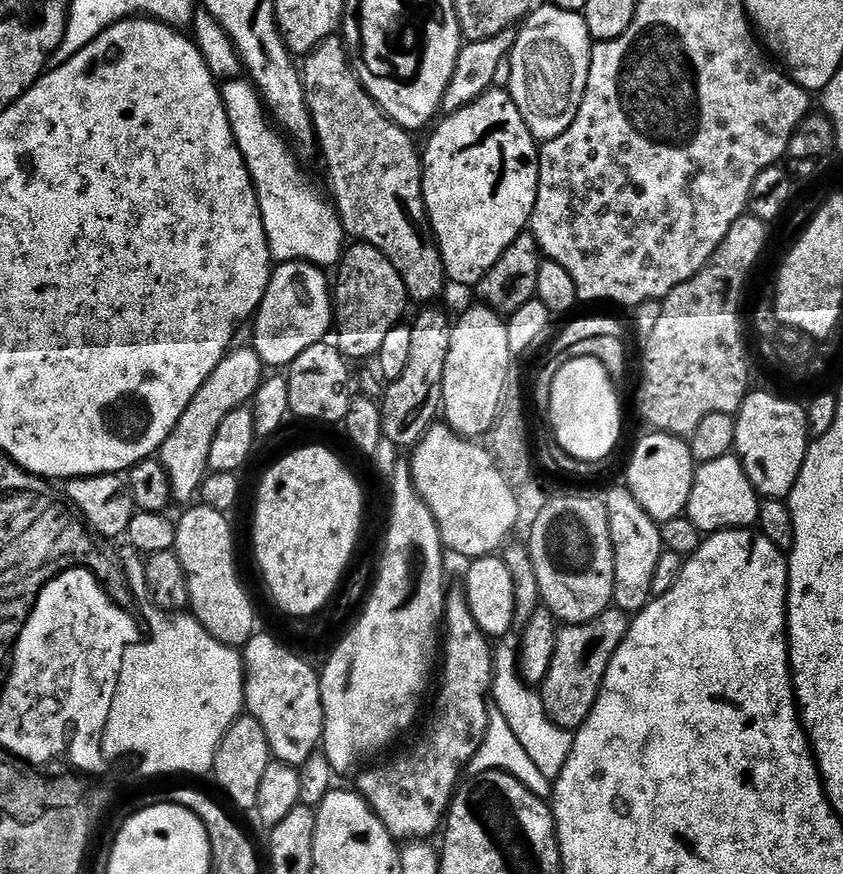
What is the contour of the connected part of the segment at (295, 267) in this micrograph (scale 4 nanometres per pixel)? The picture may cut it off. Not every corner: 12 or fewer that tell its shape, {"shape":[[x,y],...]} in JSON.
{"shape":[[277,263],[250,347],[287,369],[334,328],[323,267]]}

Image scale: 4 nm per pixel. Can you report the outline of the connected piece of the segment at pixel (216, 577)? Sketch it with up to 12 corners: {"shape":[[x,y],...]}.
{"shape":[[207,506],[175,525],[190,612],[239,649],[256,608],[236,573],[229,517]]}

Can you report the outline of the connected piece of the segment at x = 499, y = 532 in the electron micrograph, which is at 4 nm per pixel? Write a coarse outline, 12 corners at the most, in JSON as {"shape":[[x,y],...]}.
{"shape":[[445,423],[413,449],[414,486],[447,551],[493,555],[517,493]]}

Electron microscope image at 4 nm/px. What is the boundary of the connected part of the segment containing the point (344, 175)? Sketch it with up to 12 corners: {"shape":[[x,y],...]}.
{"shape":[[345,41],[302,60],[345,233],[409,299],[446,277],[421,153],[360,85]]}

